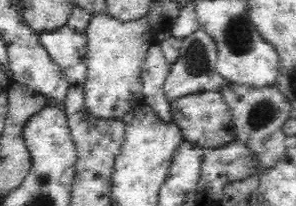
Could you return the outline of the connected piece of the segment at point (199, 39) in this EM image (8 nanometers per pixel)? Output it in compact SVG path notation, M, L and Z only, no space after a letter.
M201 23L187 36L180 38L179 54L177 60L170 65L169 74L165 84L167 98L185 93L197 93L201 91L214 91L225 93L232 88L232 84L218 73L219 47L215 35L211 35Z

